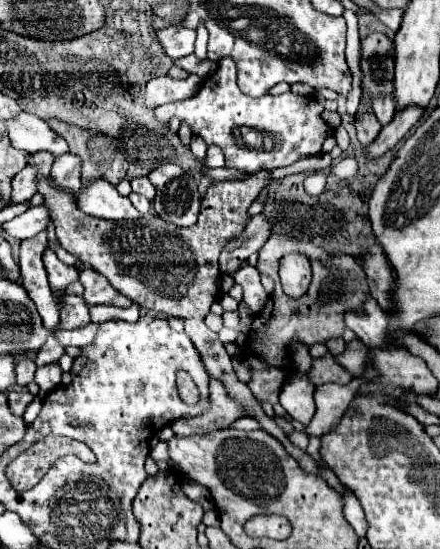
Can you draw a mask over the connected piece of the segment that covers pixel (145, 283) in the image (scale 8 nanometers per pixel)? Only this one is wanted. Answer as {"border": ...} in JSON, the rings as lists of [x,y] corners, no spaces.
{"border":[[[48,152],[26,156],[26,164],[38,168],[38,194],[44,196],[44,202],[50,208],[50,220],[56,226],[56,236],[62,248],[72,256],[76,256],[78,260],[82,260],[84,264],[90,264],[96,272],[104,274],[120,294],[138,302],[142,308],[182,318],[184,330],[190,336],[192,344],[198,348],[198,354],[202,356],[208,376],[222,380],[230,396],[238,400],[242,408],[246,408],[246,416],[256,418],[264,432],[276,436],[276,440],[282,442],[286,452],[290,452],[294,460],[298,460],[300,468],[304,468],[310,474],[322,476],[336,492],[344,494],[346,486],[336,478],[336,474],[328,468],[320,468],[320,462],[312,460],[312,456],[294,446],[282,432],[282,428],[278,428],[278,424],[264,414],[262,406],[258,406],[258,402],[254,400],[250,388],[236,378],[230,356],[222,346],[222,342],[218,340],[216,332],[212,332],[204,324],[204,316],[210,312],[212,302],[218,300],[220,296],[220,290],[216,286],[220,276],[218,256],[226,246],[226,242],[244,230],[248,222],[250,204],[270,182],[268,172],[266,170],[256,172],[248,180],[214,182],[201,201],[198,222],[194,226],[180,228],[162,220],[160,216],[148,216],[142,220],[98,220],[94,216],[86,216],[84,212],[78,210],[74,196],[68,192],[60,192],[50,180]]]}

